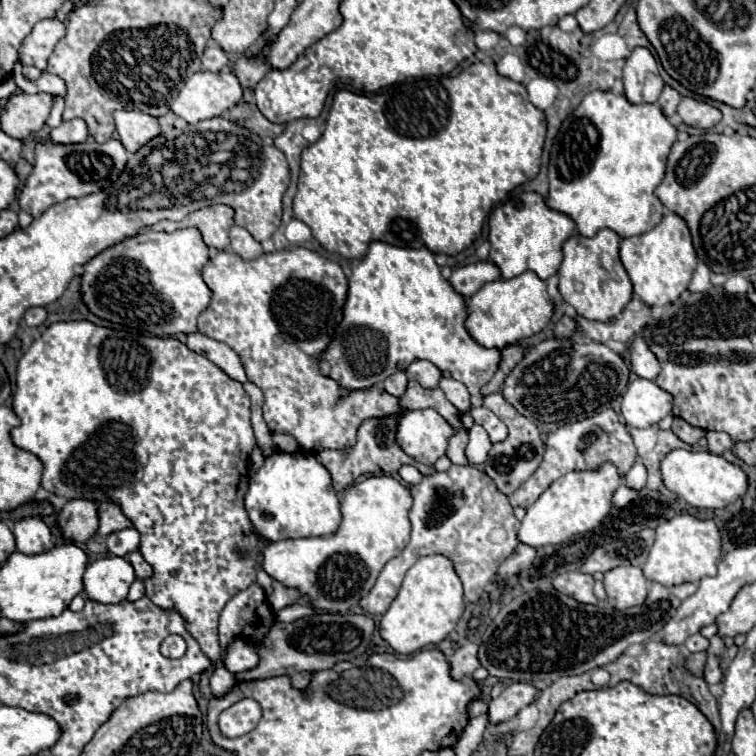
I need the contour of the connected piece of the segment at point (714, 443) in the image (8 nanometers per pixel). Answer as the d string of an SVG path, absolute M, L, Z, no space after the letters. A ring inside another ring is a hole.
M709 431L707 441L709 441L709 451L717 453L717 455L721 455L721 453L725 453L725 451L729 451L733 447L731 437L727 433L723 433L723 431Z

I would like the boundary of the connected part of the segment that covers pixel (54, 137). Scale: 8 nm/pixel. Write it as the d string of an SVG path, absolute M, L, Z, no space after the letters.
M71 119L71 121L63 121L59 127L55 127L51 131L51 141L53 143L85 143L89 137L87 133L87 125L83 123L83 119Z

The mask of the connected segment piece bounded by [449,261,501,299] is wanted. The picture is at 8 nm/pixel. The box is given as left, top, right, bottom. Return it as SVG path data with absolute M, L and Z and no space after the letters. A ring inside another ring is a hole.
M481 261L481 263L473 263L473 265L465 265L465 267L459 267L451 273L451 287L463 295L465 299L475 295L485 283L491 283L491 281L499 281L501 279L501 273L499 269L493 265L493 263L487 263L487 261Z

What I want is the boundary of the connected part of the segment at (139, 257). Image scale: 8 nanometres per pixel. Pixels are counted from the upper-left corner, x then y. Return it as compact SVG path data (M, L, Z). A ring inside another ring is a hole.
M179 229L173 233L157 233L157 231L143 231L135 239L125 239L115 247L99 253L85 265L81 275L81 297L85 307L115 325L135 329L139 333L147 333L153 337L171 337L177 333L195 333L197 331L197 317L207 309L211 301L211 291L201 277L203 265L209 261L209 249L203 243L199 231Z

